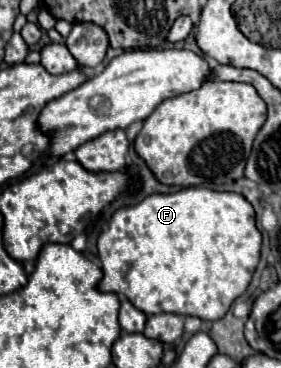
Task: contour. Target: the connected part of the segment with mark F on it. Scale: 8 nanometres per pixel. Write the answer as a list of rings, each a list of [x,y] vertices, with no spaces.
[[[184,188],[174,194],[150,194],[142,202],[118,208],[108,226],[98,236],[98,258],[102,262],[102,280],[98,290],[124,294],[144,314],[174,312],[198,316],[200,320],[220,320],[234,298],[246,292],[260,260],[262,234],[256,228],[254,208],[234,192],[216,192],[208,188]]]

